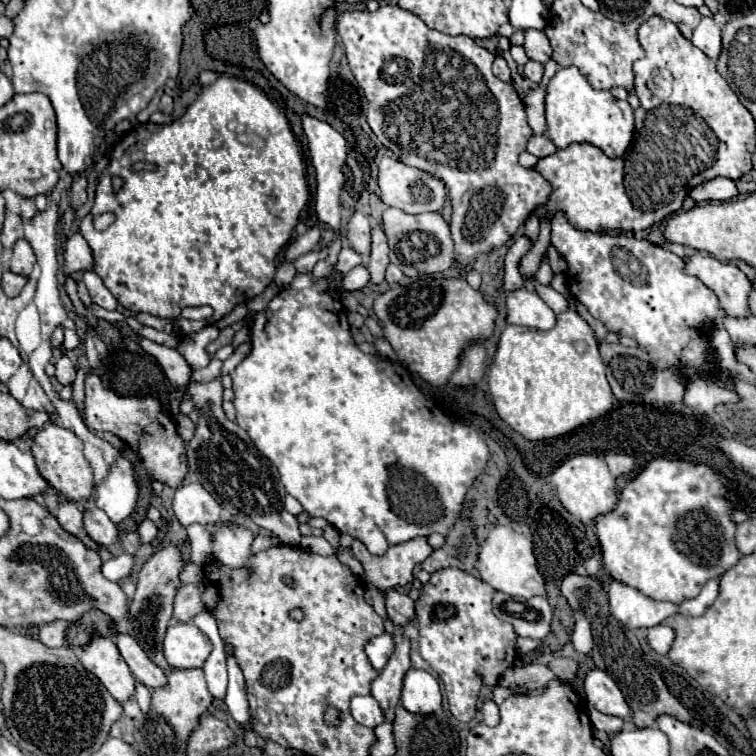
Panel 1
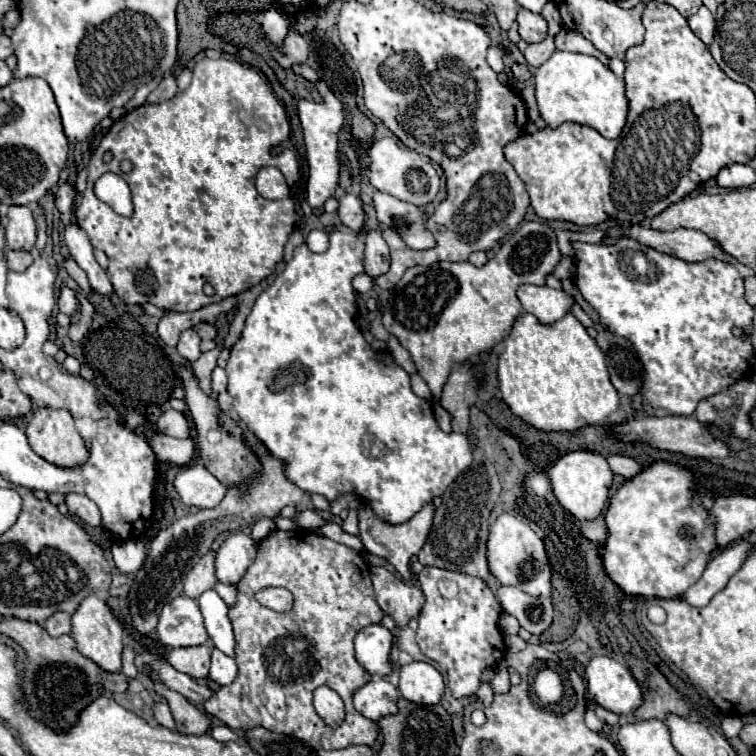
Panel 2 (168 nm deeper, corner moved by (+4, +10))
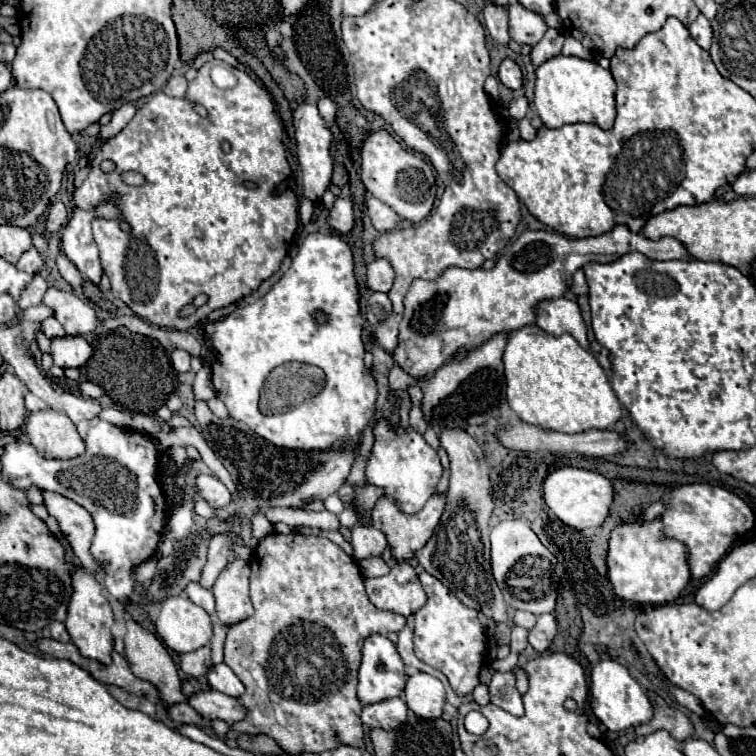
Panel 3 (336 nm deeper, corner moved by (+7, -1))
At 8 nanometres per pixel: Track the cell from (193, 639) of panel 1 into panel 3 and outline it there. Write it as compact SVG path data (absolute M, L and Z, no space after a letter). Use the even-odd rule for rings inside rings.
M185 595L169 597L163 603L155 627L163 643L175 653L195 651L197 647L209 645L213 637L209 613Z

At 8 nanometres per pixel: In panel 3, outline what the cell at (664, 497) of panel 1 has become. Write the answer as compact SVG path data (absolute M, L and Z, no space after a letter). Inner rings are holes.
M657 519L623 523L613 529L609 539L609 581L621 599L639 605L673 603L691 579L687 557L689 555L681 541L663 537L661 523L657 523Z

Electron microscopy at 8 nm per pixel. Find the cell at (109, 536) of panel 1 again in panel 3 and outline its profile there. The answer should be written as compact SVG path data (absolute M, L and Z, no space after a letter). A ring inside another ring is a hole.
M43 491L43 505L47 507L49 515L55 517L55 521L57 521L61 533L65 535L65 539L69 541L77 561L83 567L89 567L89 571L99 573L101 569L89 555L89 545L93 541L91 515L79 503L67 499L59 493L51 493L51 491Z

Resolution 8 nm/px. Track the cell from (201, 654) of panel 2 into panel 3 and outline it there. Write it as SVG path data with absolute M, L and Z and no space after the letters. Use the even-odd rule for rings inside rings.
M205 645L191 653L183 653L179 665L187 677L195 677L195 679L203 677L207 673L207 669L211 667L211 647Z

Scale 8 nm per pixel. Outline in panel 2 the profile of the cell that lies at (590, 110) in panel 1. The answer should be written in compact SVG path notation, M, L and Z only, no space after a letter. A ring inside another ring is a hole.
M554 52L540 68L536 78L536 100L540 116L550 128L558 128L564 122L574 122L598 130L604 138L618 138L626 126L628 98L624 94L624 82L614 76L598 58L576 52Z

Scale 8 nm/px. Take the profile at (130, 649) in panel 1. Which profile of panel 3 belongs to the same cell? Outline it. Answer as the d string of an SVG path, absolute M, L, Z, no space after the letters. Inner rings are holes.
M199 691L189 697L189 705L205 719L223 719L227 723L237 723L247 715L247 709L237 701L219 691Z

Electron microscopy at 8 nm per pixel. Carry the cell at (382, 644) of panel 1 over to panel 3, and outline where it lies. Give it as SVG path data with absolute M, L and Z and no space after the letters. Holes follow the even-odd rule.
M371 635L363 647L357 697L361 705L373 705L403 693L407 675L395 645L385 635Z

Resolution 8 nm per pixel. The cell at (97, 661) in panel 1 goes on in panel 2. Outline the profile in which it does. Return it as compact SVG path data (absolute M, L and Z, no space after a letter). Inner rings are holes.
M96 594L88 596L80 608L72 614L72 634L76 640L78 652L86 658L90 658L92 662L96 662L102 670L116 674L122 670L122 650L124 650L124 640L122 640L122 626L118 624L118 620L114 618L114 614L110 612L110 608L106 606L104 600L100 600Z

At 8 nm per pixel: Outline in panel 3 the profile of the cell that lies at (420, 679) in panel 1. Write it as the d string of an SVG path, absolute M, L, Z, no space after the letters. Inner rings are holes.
M417 673L407 679L405 701L407 701L407 707L417 717L437 719L443 715L445 687L437 677L427 673Z

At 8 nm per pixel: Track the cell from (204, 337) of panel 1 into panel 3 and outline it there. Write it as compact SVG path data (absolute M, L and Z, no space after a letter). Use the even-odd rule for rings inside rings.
M175 349L175 351L171 353L171 363L173 363L173 369L175 369L177 373L187 373L187 371L189 371L189 361L191 361L191 357L189 357L187 351Z

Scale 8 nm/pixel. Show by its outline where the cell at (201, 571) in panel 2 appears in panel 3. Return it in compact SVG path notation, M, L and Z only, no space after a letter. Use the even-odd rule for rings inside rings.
M215 535L209 541L207 563L205 563L205 569L203 569L203 575L201 575L201 581L199 583L209 589L215 583L217 575L225 569L227 561L229 561L229 555L243 557L247 549L249 547L245 547L243 543L237 543L233 535Z

